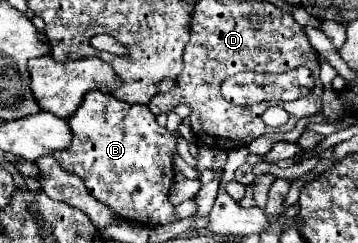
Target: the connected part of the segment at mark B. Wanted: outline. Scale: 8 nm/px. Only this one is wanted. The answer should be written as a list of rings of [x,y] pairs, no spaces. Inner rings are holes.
[[[89,91],[83,103],[79,105],[77,113],[69,119],[69,125],[73,131],[71,147],[53,153],[61,169],[83,179],[87,191],[97,201],[111,207],[121,219],[129,223],[153,227],[175,221],[175,213],[173,213],[175,207],[169,201],[169,187],[175,175],[171,173],[171,157],[177,153],[177,131],[169,133],[167,127],[161,127],[147,105],[129,105],[125,101],[119,101],[111,93],[103,93],[103,91]]]

